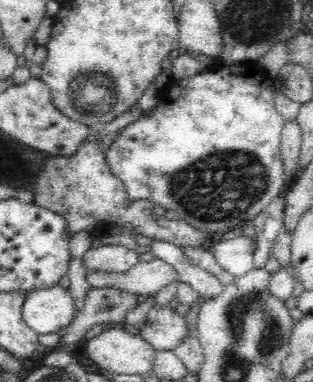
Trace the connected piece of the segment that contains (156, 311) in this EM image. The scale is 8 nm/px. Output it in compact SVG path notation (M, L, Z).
M169 305L150 308L138 326L139 334L156 350L173 350L185 338L188 328L183 316Z

